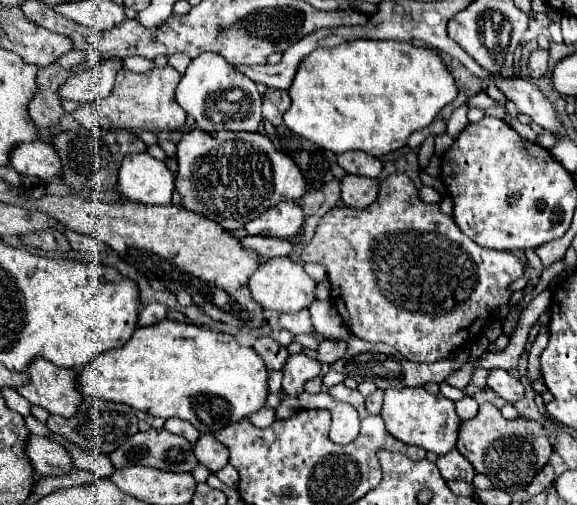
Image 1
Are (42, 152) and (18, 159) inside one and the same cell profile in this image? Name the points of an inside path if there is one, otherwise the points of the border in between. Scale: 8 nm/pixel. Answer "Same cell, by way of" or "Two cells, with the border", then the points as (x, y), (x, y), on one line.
Same cell, by way of (30, 150)

